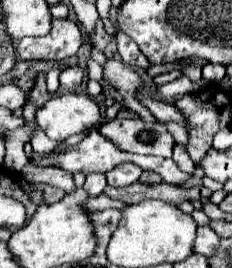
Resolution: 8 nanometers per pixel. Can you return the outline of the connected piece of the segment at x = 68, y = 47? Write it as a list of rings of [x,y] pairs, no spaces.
[[[52,19],[52,29],[44,37],[24,37],[18,41],[16,51],[20,59],[44,59],[44,61],[64,61],[82,45],[80,29],[70,19]]]

